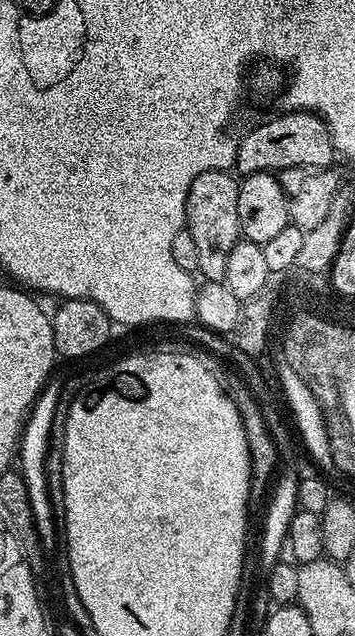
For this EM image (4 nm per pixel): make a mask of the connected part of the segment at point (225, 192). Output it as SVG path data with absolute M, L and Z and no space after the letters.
M212 169L203 171L203 175L191 183L191 191L187 191L185 228L195 239L195 251L199 254L197 273L203 275L206 282L220 282L224 278L227 255L231 255L231 247L241 237L238 184L238 178L232 172Z

